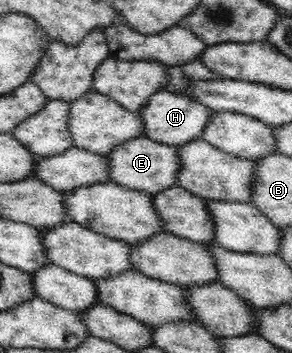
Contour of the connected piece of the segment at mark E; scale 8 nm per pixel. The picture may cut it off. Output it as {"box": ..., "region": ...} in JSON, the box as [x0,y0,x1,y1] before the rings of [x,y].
{"box":[107,136,180,195],"region":[[[146,136],[135,137],[121,143],[107,155],[110,162],[110,180],[113,183],[138,192],[150,195],[160,193],[170,187],[178,187],[178,173],[180,173],[180,153],[176,146],[158,143]]]}

